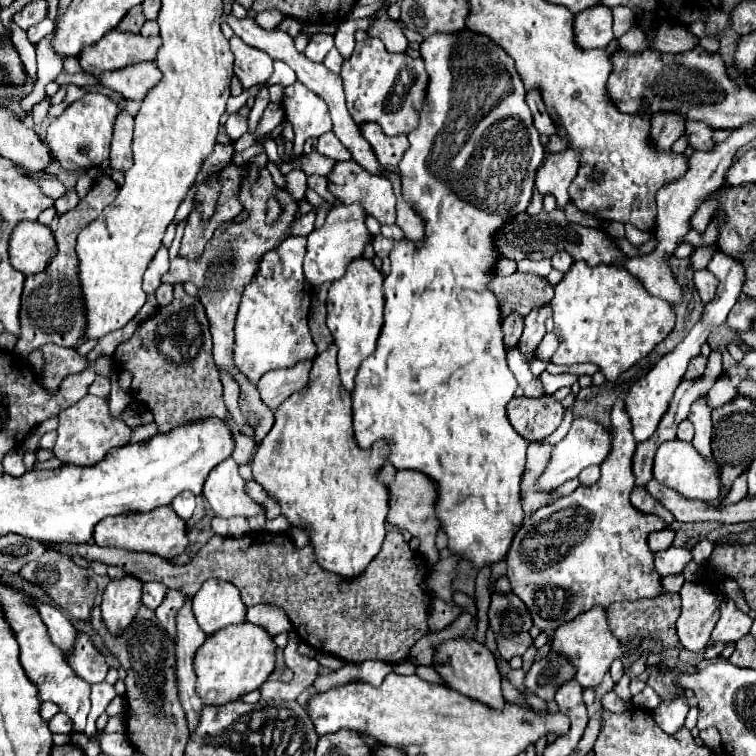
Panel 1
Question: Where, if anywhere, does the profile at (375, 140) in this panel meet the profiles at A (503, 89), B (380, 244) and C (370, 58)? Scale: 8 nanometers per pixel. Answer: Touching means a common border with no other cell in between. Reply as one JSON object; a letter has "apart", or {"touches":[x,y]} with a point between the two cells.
{"A":{"touches":[405,151]},"B":"apart","C":{"touches":[382,130]}}

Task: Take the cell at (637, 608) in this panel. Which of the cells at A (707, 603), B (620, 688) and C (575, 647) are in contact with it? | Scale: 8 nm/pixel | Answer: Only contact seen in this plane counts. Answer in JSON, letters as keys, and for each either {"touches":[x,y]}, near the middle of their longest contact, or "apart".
{"A":{"touches":[677,617]},"B":"apart","C":{"touches":[615,636]}}

